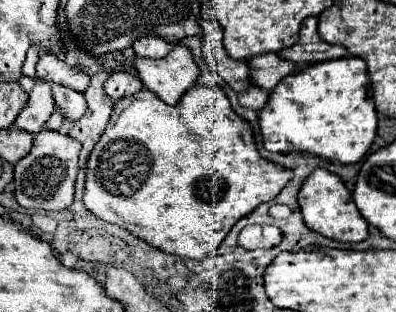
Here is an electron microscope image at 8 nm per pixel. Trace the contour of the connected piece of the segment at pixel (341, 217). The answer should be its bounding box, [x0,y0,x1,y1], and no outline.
[298,169,368,243]

